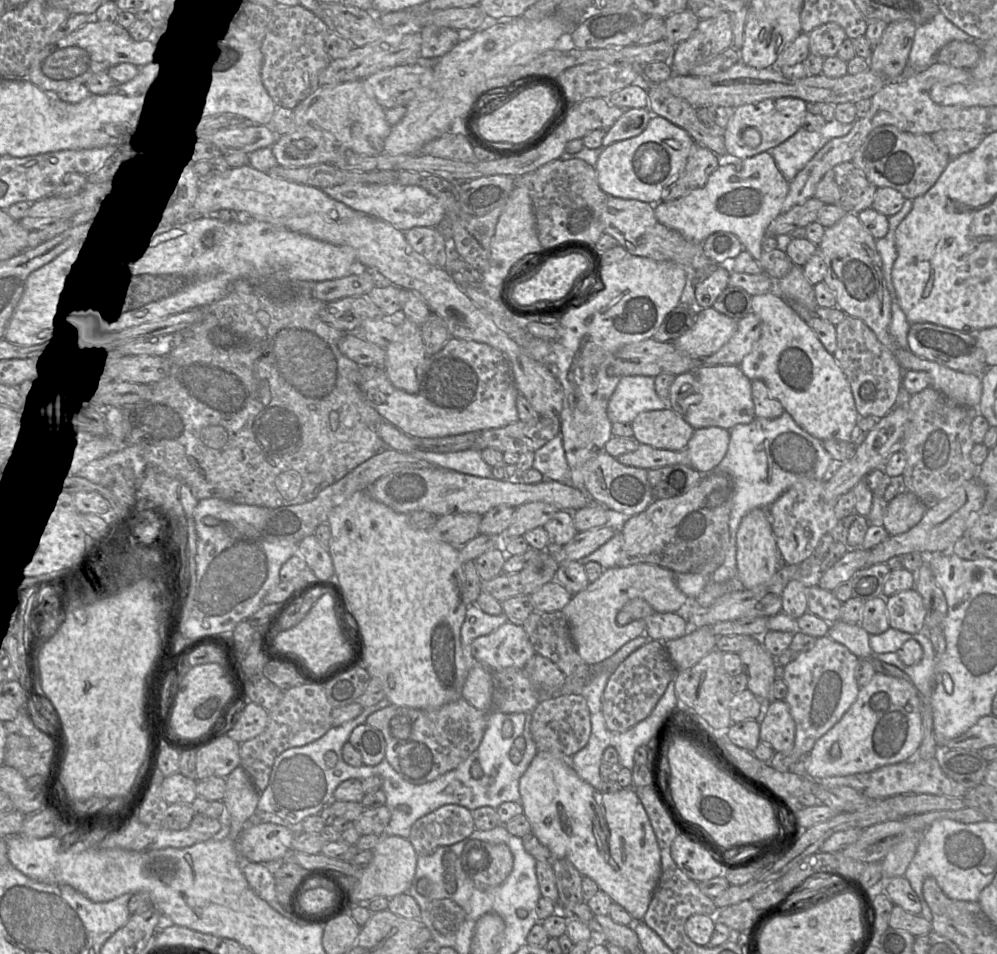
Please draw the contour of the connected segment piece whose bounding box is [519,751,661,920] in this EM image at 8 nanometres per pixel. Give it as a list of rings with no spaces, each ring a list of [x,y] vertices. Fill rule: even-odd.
[[[538,751],[520,778],[519,791],[523,813],[530,822],[531,832],[550,850],[553,858],[569,860],[582,876],[588,876],[594,880],[599,889],[607,893],[613,902],[621,905],[634,920],[643,920],[661,876],[661,858],[654,831],[645,809],[636,795],[635,789],[630,787],[622,788],[614,793],[602,792],[582,780],[572,768],[569,759],[553,755],[550,752]]]

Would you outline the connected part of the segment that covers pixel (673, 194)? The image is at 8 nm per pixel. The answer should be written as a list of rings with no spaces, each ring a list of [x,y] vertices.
[[[695,143],[682,170],[663,190],[663,202],[671,202],[689,191],[703,187],[711,173],[719,166],[718,156]]]

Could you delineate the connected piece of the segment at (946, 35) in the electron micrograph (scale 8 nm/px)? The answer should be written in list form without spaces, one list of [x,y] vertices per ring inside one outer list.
[[[939,11],[931,20],[918,26],[908,58],[908,66],[915,71],[928,68],[936,61],[938,52],[947,43],[973,40]]]

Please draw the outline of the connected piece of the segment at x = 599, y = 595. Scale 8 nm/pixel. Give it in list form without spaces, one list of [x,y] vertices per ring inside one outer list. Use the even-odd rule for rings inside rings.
[[[639,563],[627,567],[612,567],[603,571],[601,576],[588,584],[583,591],[574,594],[563,608],[581,658],[588,665],[596,665],[615,654],[624,644],[646,632],[644,619],[619,625],[617,615],[631,599],[647,601],[654,611],[660,613],[678,612],[688,597],[676,584],[676,573],[657,564]]]

